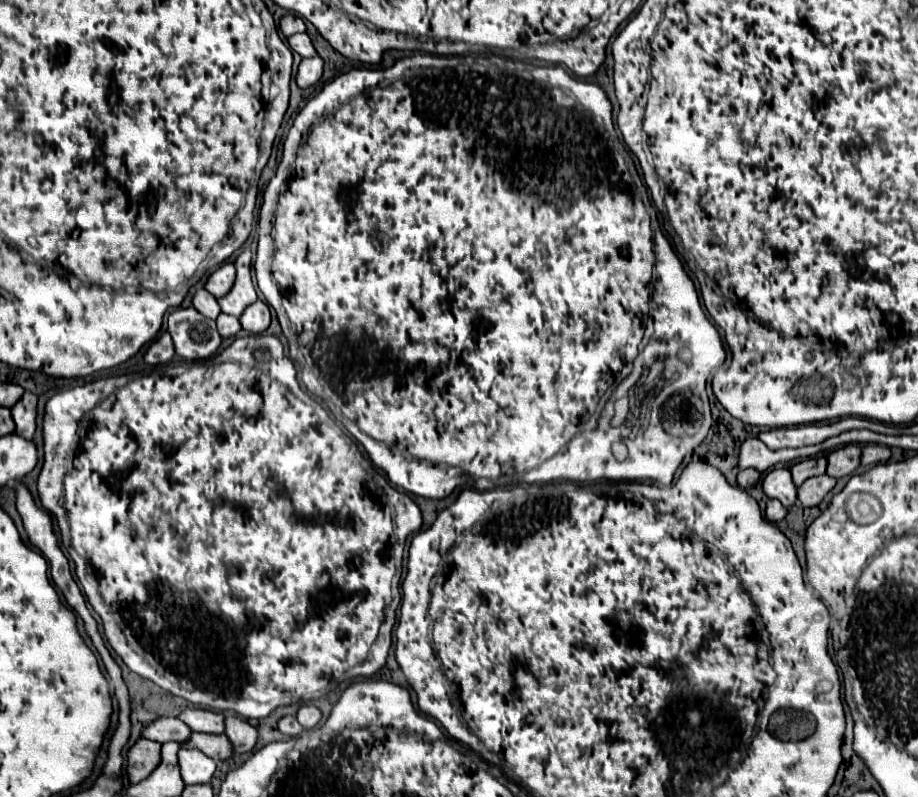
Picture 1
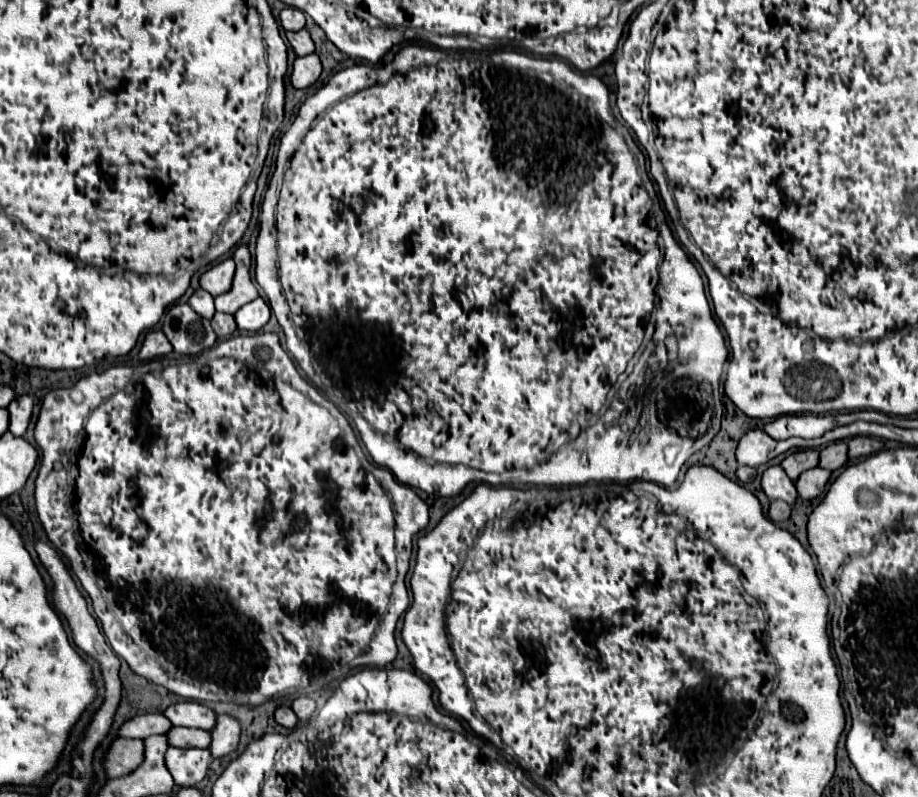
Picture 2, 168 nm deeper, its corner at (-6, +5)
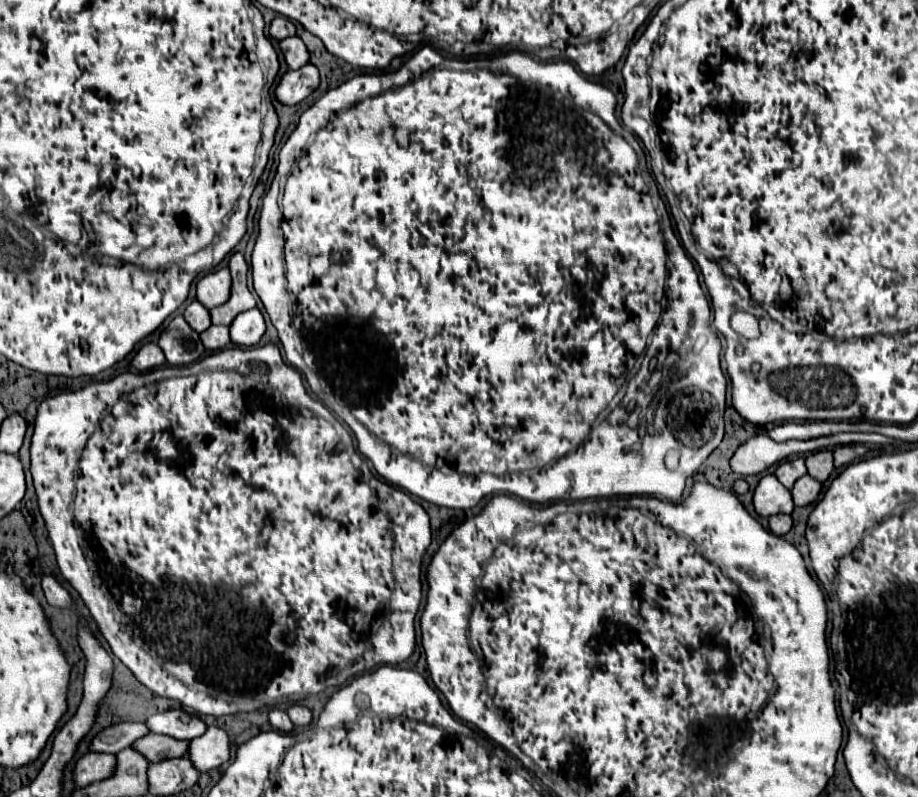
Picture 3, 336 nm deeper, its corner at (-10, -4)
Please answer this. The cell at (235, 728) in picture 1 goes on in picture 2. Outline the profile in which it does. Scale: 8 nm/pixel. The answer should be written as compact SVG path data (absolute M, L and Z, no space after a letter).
M228 714L218 716L216 728L212 730L212 744L210 744L212 756L214 758L226 756L232 750L236 750L240 744L240 734L242 734L240 722L234 716L228 716Z

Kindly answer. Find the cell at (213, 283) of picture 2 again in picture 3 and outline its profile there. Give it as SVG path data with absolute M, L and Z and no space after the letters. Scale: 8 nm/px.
M226 267L204 275L196 285L196 299L202 305L206 305L206 309L226 303L228 297L230 297L230 271Z

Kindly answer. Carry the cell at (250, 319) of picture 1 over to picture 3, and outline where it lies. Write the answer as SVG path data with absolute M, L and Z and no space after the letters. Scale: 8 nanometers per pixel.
M258 307L240 313L232 323L230 323L230 341L240 347L254 347L262 339L266 331L264 317Z

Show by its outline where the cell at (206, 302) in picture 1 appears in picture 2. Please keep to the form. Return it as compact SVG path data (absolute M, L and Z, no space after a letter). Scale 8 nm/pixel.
M198 288L198 290L192 294L192 298L190 298L188 302L192 304L192 308L194 308L200 316L212 318L212 316L214 316L214 312L216 312L212 294L210 294L210 292L206 292L206 290L202 290L202 288Z

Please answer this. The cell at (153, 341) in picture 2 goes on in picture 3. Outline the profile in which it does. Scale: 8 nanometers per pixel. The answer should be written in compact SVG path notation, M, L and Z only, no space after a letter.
M146 343L146 345L142 345L140 349L138 349L138 353L132 357L132 361L130 361L130 365L134 367L134 369L138 369L138 371L150 371L150 369L154 369L154 367L160 367L160 365L164 365L166 363L166 359L164 359L164 353L162 353L162 349L158 349L158 345L156 343Z

